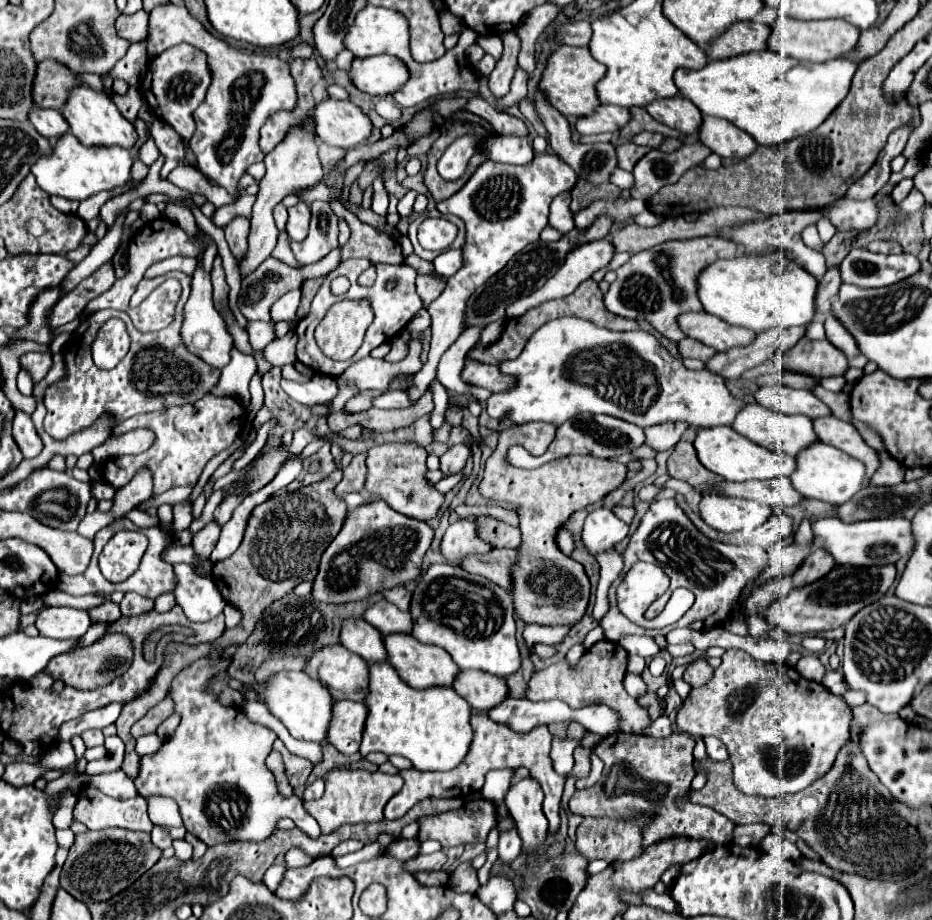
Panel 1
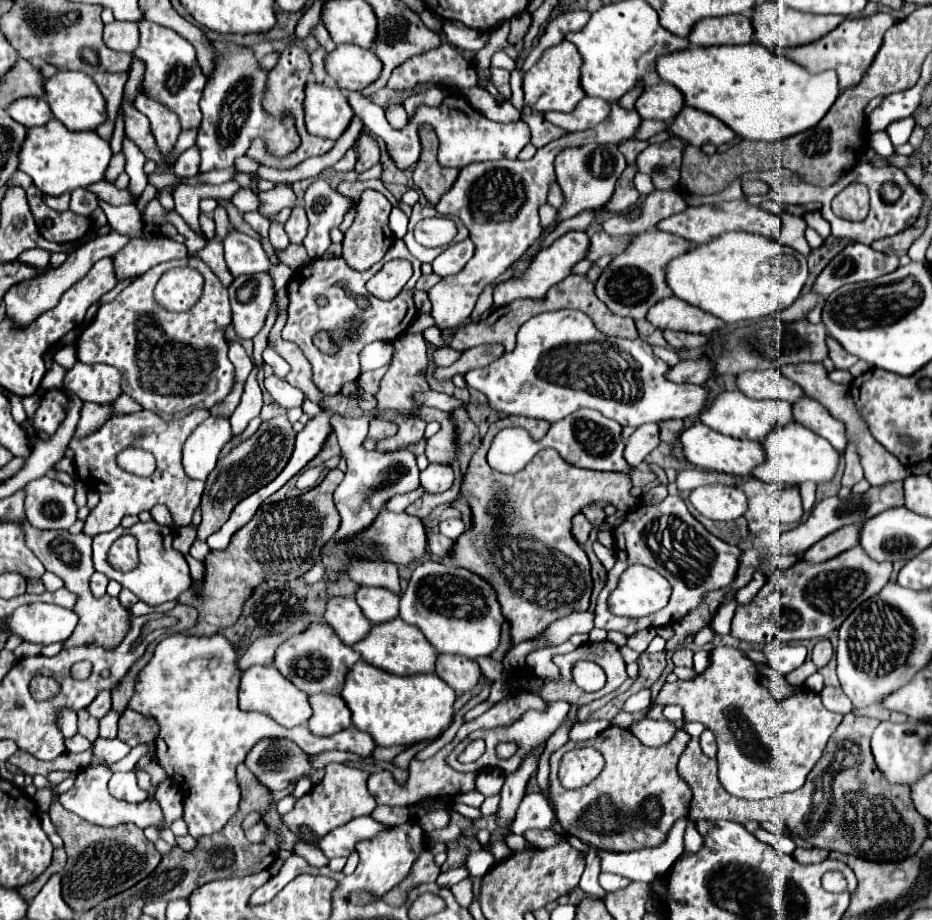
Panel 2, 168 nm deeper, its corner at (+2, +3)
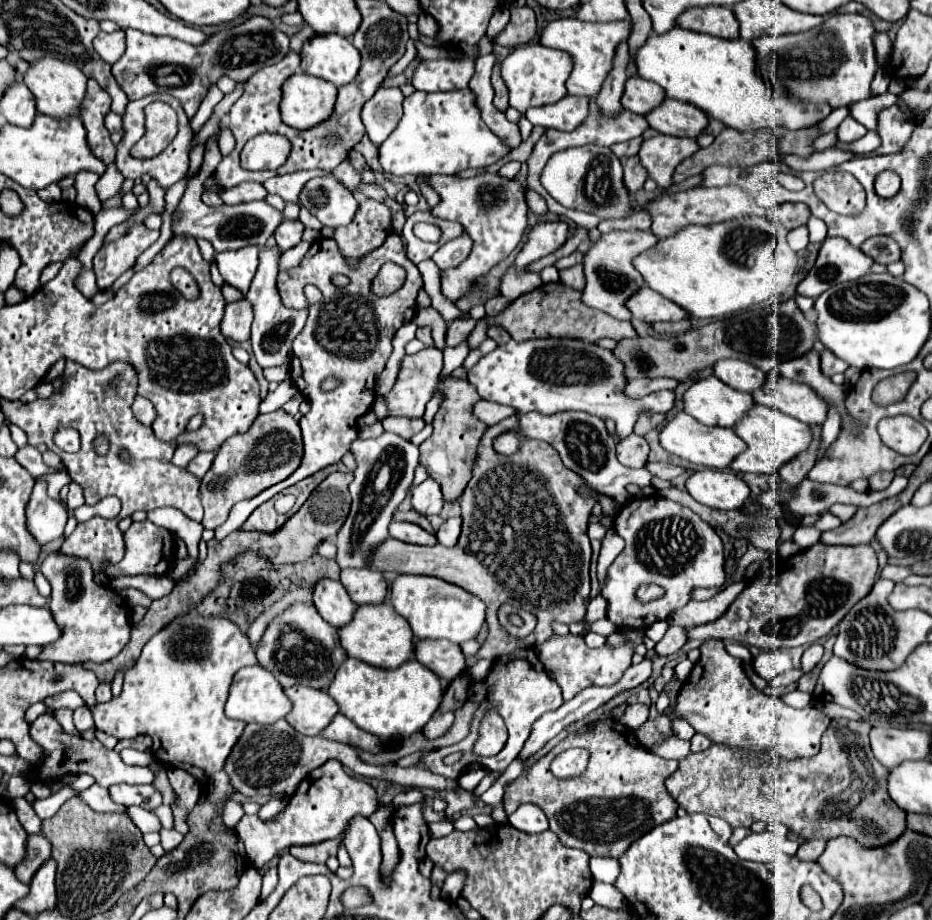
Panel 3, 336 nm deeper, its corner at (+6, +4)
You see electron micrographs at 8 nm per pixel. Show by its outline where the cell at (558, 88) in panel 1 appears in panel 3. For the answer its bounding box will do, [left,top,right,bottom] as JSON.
[500,41,572,113]

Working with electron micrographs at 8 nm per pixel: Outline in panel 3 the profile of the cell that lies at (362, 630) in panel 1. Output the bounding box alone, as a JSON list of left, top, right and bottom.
[312,577,356,629]

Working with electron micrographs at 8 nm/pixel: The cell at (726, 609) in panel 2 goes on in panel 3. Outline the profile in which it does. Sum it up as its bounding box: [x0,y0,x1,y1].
[666,581,746,627]

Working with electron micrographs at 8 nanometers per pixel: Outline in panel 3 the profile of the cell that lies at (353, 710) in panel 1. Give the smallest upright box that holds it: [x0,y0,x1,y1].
[284,685,338,735]

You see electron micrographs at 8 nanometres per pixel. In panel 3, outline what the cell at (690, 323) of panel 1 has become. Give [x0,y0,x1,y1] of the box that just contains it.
[626,287,690,325]

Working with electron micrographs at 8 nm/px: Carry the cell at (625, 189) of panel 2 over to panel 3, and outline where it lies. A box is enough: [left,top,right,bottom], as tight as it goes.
[620,155,648,193]

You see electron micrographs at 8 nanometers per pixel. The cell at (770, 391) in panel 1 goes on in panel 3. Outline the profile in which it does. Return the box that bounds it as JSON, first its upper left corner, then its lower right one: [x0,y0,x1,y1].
[712,359,766,393]

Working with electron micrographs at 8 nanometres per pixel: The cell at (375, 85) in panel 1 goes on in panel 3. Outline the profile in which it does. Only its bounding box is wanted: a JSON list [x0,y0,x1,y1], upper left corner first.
[300,33,360,87]

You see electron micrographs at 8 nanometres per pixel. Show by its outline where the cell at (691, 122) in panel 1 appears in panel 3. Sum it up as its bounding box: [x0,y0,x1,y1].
[620,75,666,115]

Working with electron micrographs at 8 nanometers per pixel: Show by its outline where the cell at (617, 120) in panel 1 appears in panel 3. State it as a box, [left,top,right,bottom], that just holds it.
[524,95,588,131]

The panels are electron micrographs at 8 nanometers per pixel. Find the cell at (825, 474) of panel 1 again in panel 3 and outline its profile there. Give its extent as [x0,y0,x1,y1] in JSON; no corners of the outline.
[730,405,810,473]

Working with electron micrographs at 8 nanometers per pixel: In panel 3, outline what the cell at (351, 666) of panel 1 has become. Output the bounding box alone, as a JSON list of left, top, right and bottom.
[256,603,348,691]

